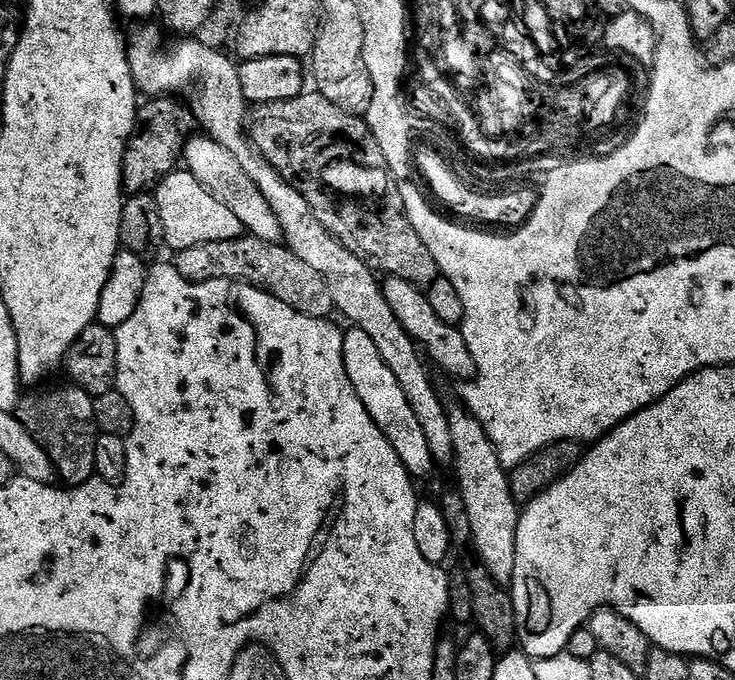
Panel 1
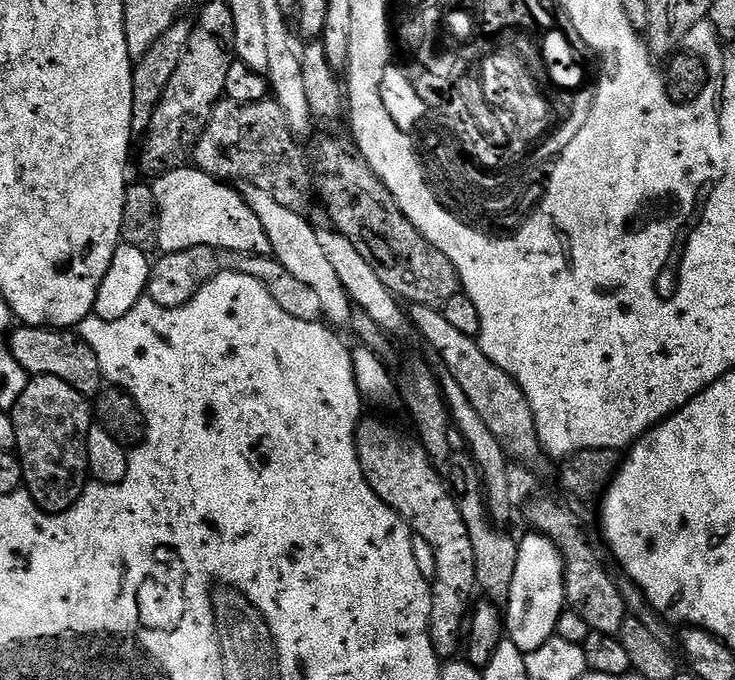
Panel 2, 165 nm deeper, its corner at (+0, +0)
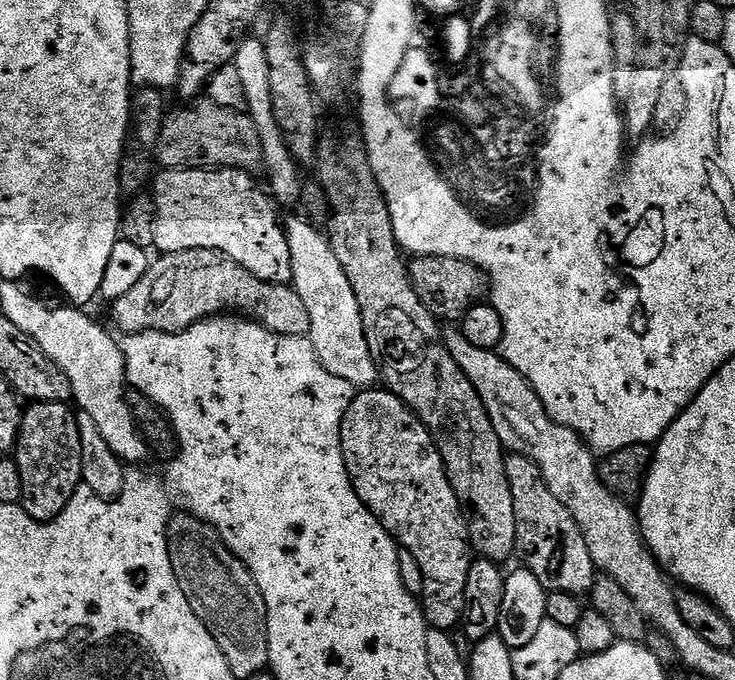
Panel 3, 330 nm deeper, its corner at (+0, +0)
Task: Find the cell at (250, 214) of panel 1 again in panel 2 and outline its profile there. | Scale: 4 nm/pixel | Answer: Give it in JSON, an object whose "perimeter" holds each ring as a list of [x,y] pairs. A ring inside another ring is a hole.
{"perimeter":[[[244,184],[242,195],[250,210],[258,214],[258,222],[262,222],[262,230],[266,230],[266,238],[270,238],[272,255],[276,257],[277,262],[286,266],[286,270],[290,270],[294,278],[300,279],[305,286],[310,286],[310,290],[314,290],[315,296],[322,302],[323,319],[336,330],[340,330],[343,324],[344,327],[351,325],[354,305],[348,299],[332,263],[326,259],[311,219],[307,215],[300,216],[304,214],[295,208],[282,206],[282,202],[277,202],[270,194],[266,194],[266,190],[258,190],[258,186],[253,184]]]}

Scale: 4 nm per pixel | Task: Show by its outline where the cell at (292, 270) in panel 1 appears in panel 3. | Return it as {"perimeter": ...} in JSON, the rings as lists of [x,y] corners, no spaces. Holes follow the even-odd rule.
{"perimeter":[[[214,250],[169,252],[156,259],[149,263],[146,274],[142,274],[142,282],[138,282],[129,292],[122,294],[122,298],[111,301],[112,316],[121,328],[121,333],[181,332],[199,320],[211,320],[213,316],[232,314],[237,308],[240,311],[237,313],[247,314],[257,324],[279,336],[308,336],[310,310],[306,310],[302,298],[298,298],[296,289],[291,284],[262,282],[262,278],[254,278],[250,270]]]}

